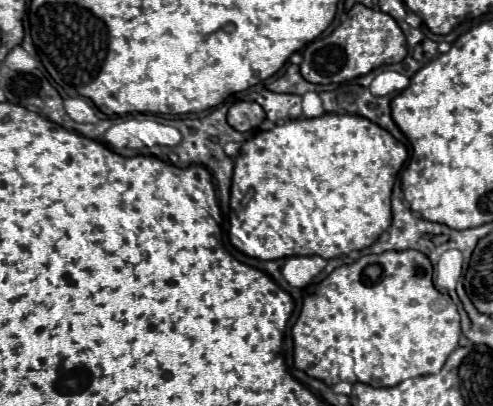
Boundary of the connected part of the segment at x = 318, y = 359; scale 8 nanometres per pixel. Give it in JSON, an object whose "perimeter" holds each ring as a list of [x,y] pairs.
{"perimeter":[[[418,250],[384,252],[362,256],[354,264],[336,268],[304,296],[302,312],[292,328],[294,364],[298,370],[328,386],[342,382],[362,382],[374,388],[396,386],[406,378],[438,374],[446,358],[458,348],[460,314],[448,294],[440,294],[432,284],[432,264]]]}

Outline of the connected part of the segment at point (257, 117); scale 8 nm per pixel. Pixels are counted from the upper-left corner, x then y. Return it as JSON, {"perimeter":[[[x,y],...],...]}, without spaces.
{"perimeter":[[[234,102],[228,110],[228,124],[238,132],[256,130],[266,120],[266,114],[256,102]]]}

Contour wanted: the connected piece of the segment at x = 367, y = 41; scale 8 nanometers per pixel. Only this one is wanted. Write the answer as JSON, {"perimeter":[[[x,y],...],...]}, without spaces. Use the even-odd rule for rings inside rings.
{"perimeter":[[[356,4],[348,12],[348,18],[330,36],[322,36],[302,50],[304,60],[300,64],[300,74],[306,82],[312,84],[324,82],[340,84],[356,76],[364,76],[374,68],[398,64],[402,62],[404,56],[406,56],[406,38],[398,22],[390,14]]]}

